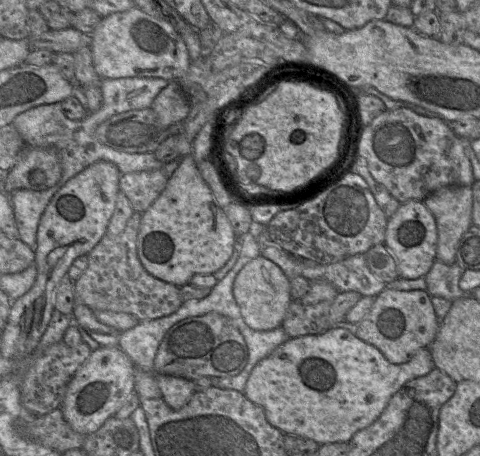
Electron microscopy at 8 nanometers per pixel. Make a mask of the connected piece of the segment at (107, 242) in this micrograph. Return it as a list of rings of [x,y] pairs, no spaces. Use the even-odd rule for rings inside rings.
[[[134,212],[118,235],[106,235],[88,254],[88,266],[74,282],[76,301],[94,311],[127,313],[139,321],[157,319],[176,312],[183,304],[180,287],[162,281],[143,267],[137,251],[142,214]]]

